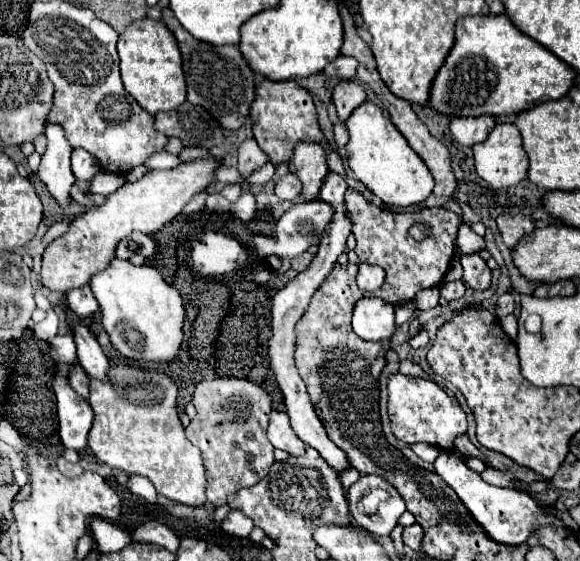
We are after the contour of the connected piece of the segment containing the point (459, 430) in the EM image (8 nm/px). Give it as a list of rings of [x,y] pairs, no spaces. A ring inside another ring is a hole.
[[[395,373],[389,377],[389,419],[391,431],[397,439],[413,445],[425,441],[443,451],[455,451],[455,437],[467,433],[467,417],[465,411],[455,403],[439,385],[421,377],[405,377]]]

